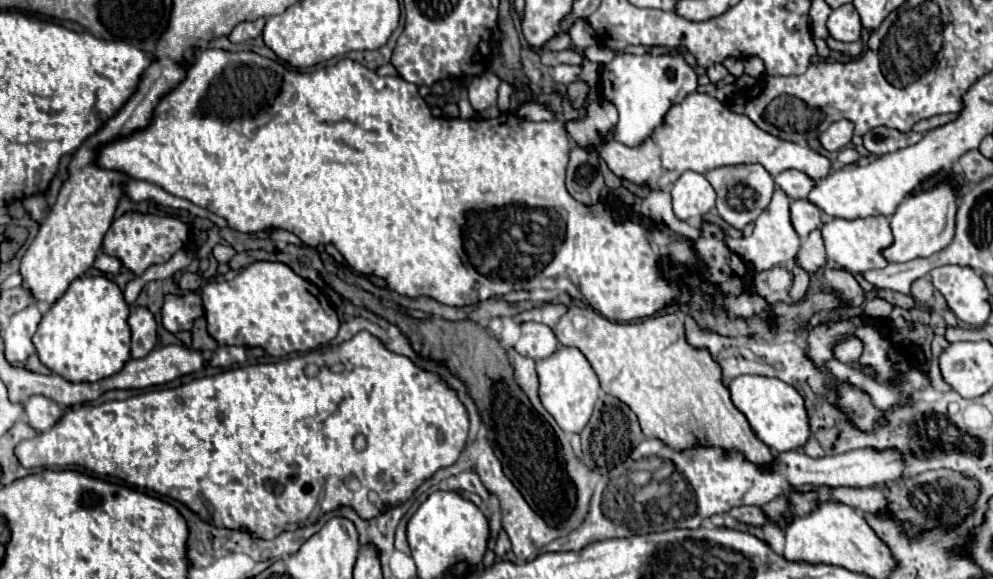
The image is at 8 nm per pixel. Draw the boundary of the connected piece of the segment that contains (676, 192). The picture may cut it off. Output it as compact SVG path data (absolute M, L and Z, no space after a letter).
M695 171L683 173L671 187L673 195L673 211L679 219L689 219L689 217L703 217L709 213L715 205L715 191L711 183Z

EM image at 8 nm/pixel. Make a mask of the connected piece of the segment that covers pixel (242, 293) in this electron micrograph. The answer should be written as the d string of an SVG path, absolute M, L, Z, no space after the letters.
M255 261L237 273L233 279L213 281L199 289L205 305L207 329L209 335L219 345L247 345L247 347L263 347L269 357L283 357L295 351L309 351L323 343L329 343L339 329L339 318L328 297L322 294L318 286L305 281L285 263L271 261Z

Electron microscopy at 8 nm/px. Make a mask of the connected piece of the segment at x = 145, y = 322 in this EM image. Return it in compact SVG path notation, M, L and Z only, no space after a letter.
M133 307L129 315L131 357L145 357L157 343L157 323L149 309Z

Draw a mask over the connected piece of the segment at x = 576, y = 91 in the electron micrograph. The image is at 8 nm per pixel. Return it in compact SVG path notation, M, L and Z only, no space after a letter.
M575 81L571 85L567 85L567 95L569 95L569 101L575 109L583 109L585 107L585 97L587 97L587 83L583 81Z

